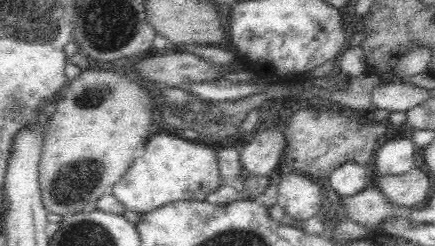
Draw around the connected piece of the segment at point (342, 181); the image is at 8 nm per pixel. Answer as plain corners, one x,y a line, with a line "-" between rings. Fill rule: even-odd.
347,161
339,165
328,177
331,188
338,196
350,197
364,191
370,185
370,168

